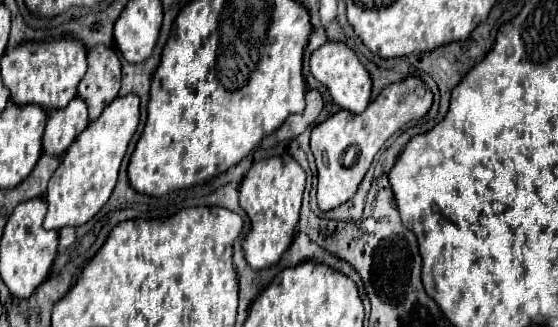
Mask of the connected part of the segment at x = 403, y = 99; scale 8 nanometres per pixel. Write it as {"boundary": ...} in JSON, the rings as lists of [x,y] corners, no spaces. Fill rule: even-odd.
{"boundary":[[[410,76],[402,82],[386,86],[362,114],[350,116],[348,112],[340,110],[338,114],[318,124],[310,136],[310,148],[318,168],[318,208],[328,212],[348,202],[356,194],[358,184],[362,182],[366,170],[370,168],[374,156],[384,146],[384,142],[410,120],[426,116],[430,106],[430,88],[424,84],[422,78]]]}

